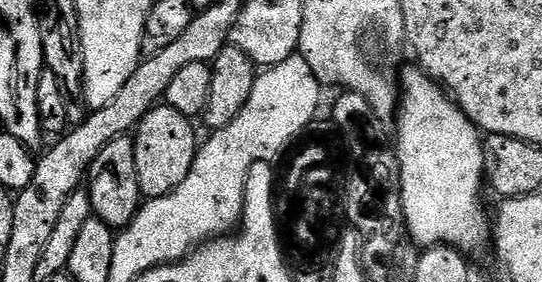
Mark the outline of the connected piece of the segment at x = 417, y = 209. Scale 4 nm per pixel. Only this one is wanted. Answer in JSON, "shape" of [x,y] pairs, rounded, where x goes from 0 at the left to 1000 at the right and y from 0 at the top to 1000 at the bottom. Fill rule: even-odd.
{"shape":[[[758,234],[742,255],[738,280],[738,351],[734,358],[734,390],[731,401],[731,443],[734,440],[734,567],[731,553],[731,596],[742,606],[742,670],[738,691],[742,702],[742,738],[749,752],[749,809],[756,819],[756,837],[768,862],[779,865],[780,883],[806,879],[810,872],[828,872],[845,883],[854,901],[869,901],[880,879],[889,879],[895,865],[902,869],[908,851],[908,780],[889,741],[889,667],[893,681],[893,628],[897,621],[897,528],[893,521],[893,482],[882,443],[875,440],[856,401],[836,351],[827,337],[825,316],[817,301],[801,294],[777,241]]]}

